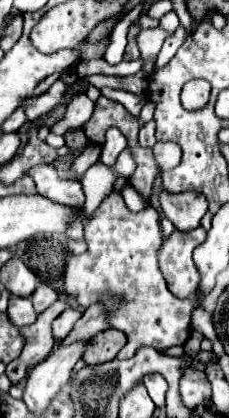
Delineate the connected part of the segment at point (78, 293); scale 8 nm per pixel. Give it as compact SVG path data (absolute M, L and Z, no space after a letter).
M108 195L100 207L94 211L94 217L88 221L88 227L84 227L84 239L88 245L88 251L82 255L70 257L64 273L64 283L68 295L82 305L84 309L96 303L96 299L104 299L108 303L108 311L112 311L112 327L124 331L128 335L128 343L124 349L116 355L116 359L130 359L138 347L148 345L154 349L168 349L172 345L186 343L190 337L190 313L196 307L194 301L178 299L174 297L158 267L158 251L162 247L162 231L160 231L160 219L154 207L148 207L140 213L128 211L120 195Z

